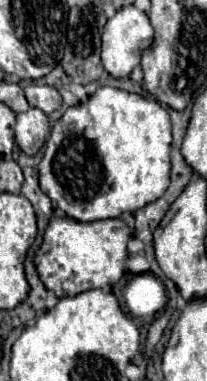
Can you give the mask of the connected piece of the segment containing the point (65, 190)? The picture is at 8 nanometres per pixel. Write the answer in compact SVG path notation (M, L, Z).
M98 88L84 104L68 108L54 124L46 142L44 158L38 164L42 192L66 212L66 216L82 222L118 218L158 200L170 186L170 116L152 98L142 98L126 90Z

